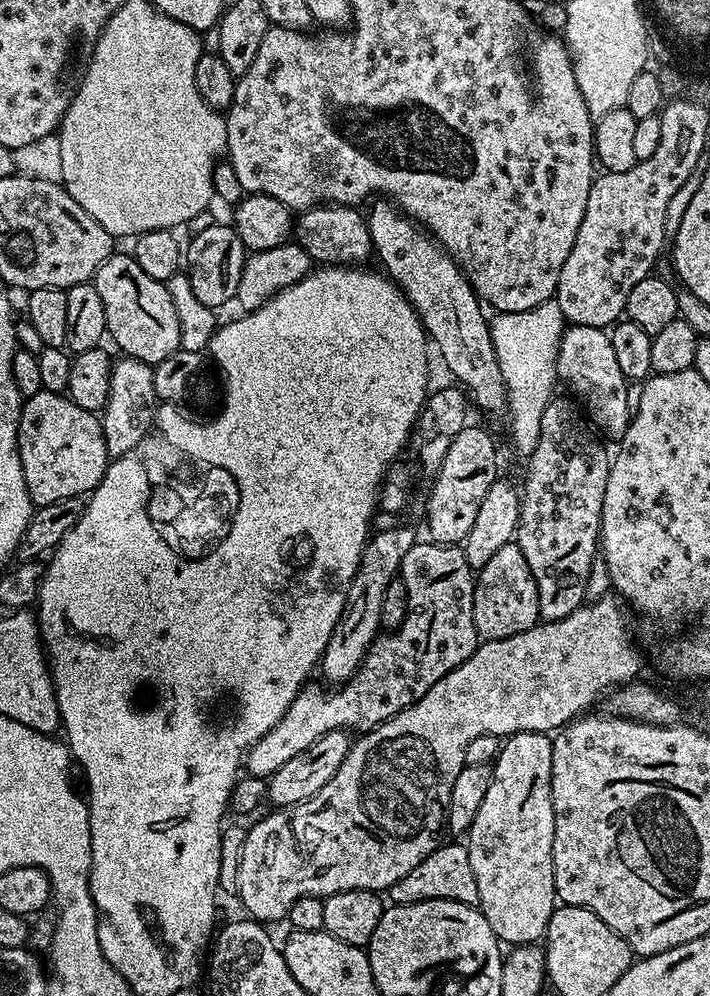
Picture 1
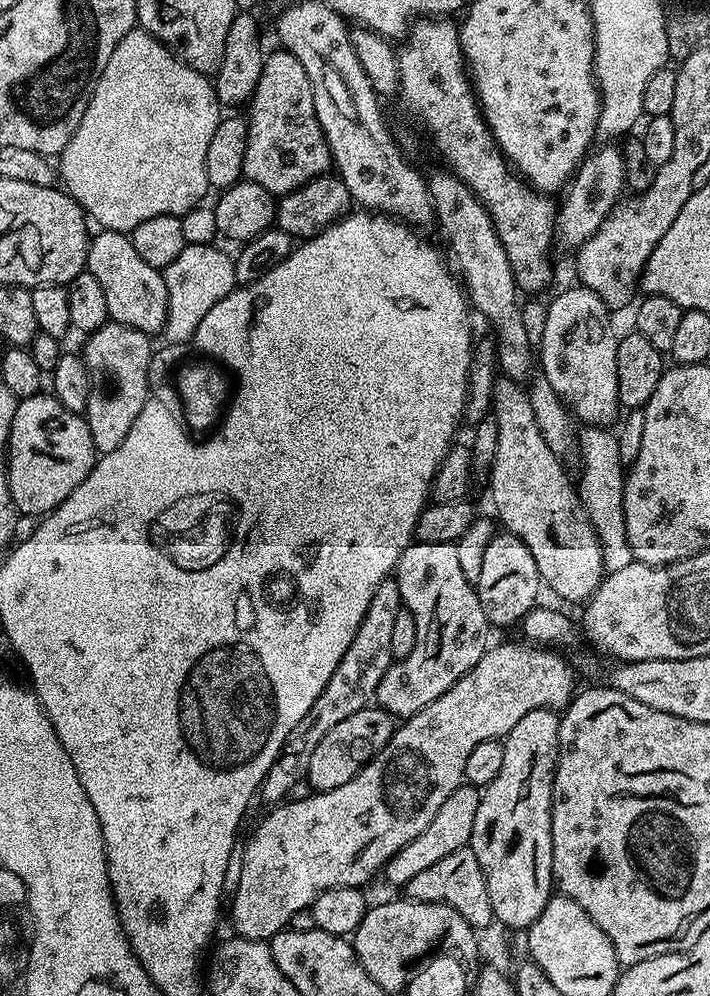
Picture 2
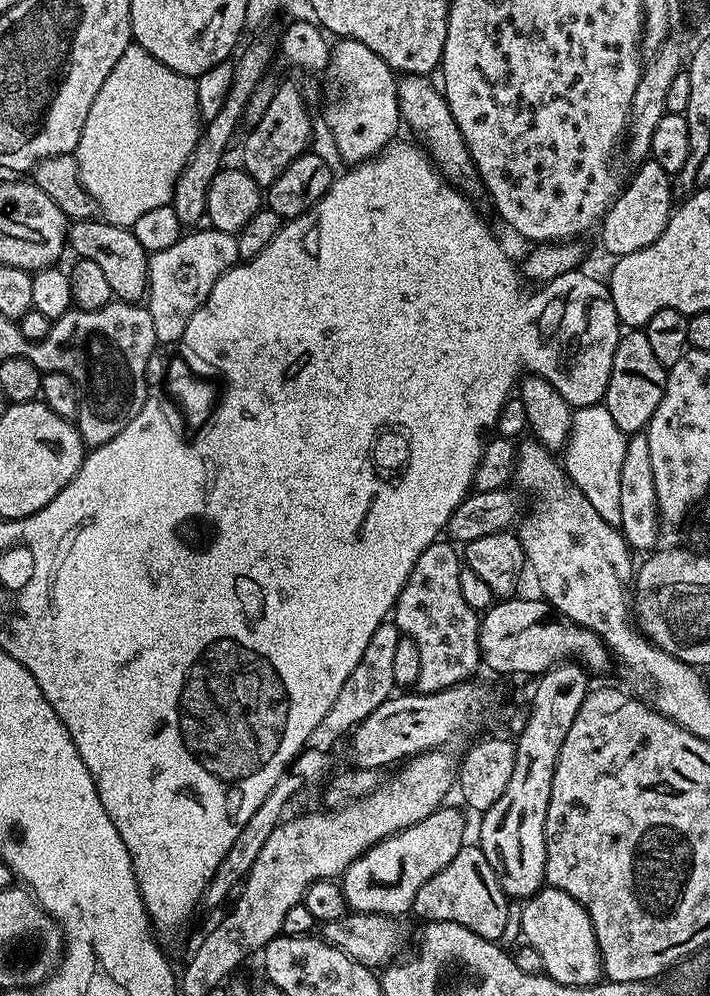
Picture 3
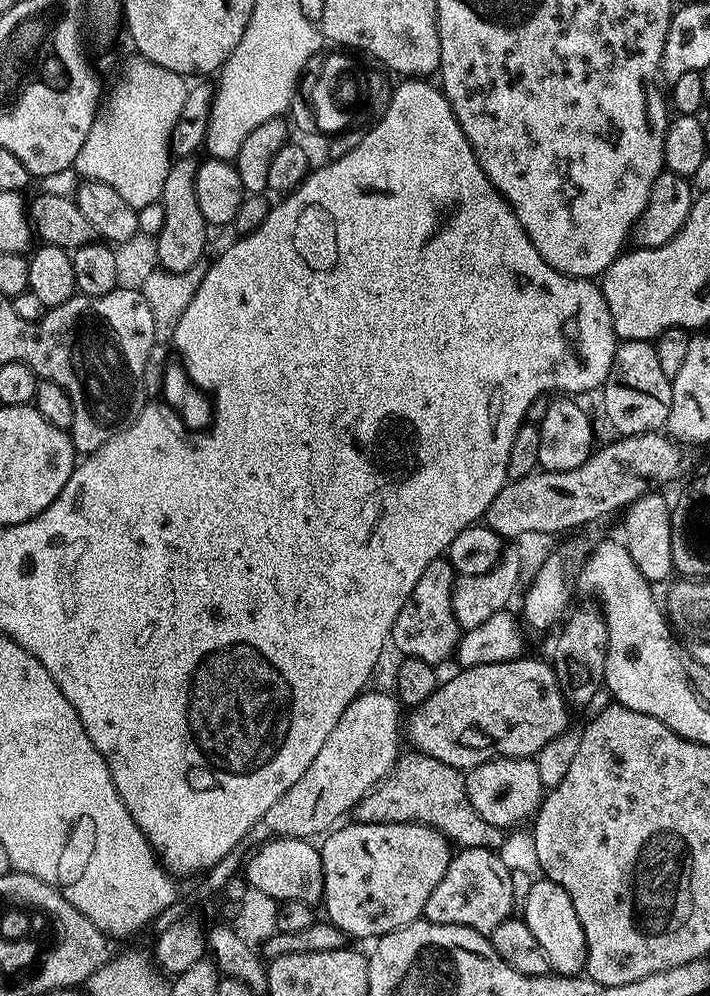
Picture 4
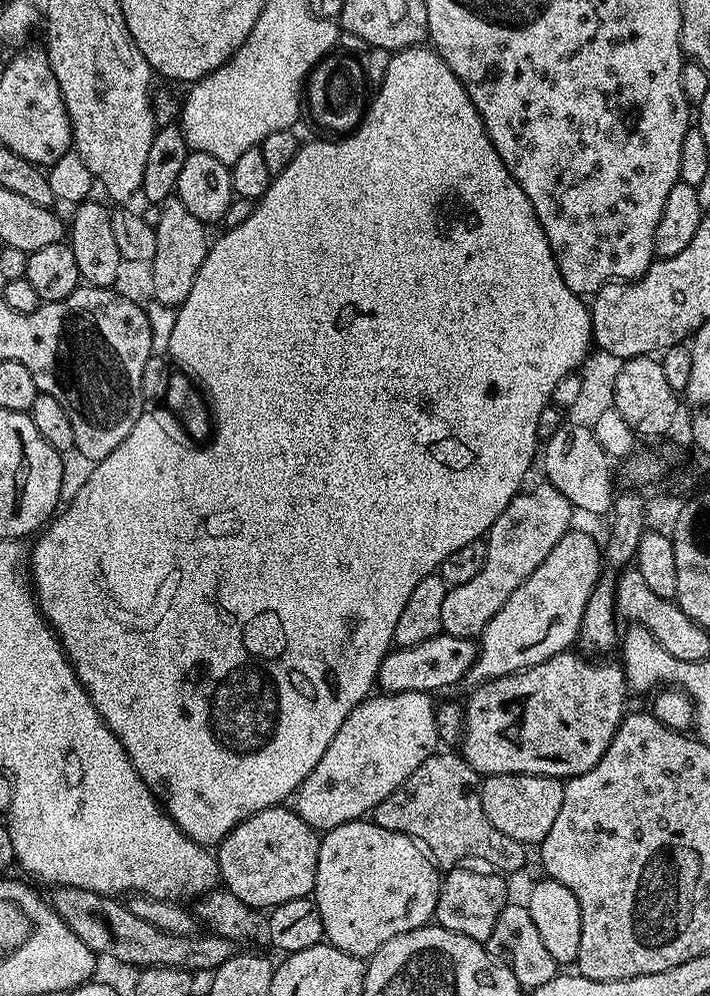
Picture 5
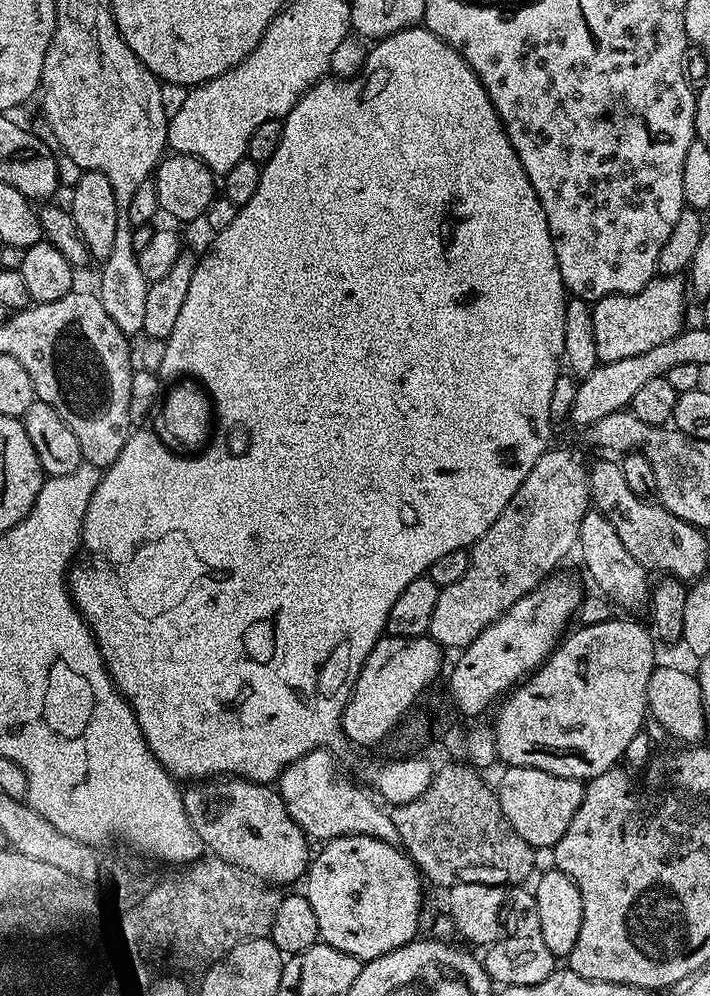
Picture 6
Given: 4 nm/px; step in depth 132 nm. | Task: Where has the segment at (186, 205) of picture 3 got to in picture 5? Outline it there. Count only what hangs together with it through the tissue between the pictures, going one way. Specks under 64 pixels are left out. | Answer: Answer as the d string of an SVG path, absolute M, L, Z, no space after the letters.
M175 194L159 205L158 212L160 217L154 220L156 245L151 261L154 272L153 301L175 309L188 297L198 270L202 270L202 262L210 247L209 229L201 220L194 218L194 214L186 210L186 206L182 206Z

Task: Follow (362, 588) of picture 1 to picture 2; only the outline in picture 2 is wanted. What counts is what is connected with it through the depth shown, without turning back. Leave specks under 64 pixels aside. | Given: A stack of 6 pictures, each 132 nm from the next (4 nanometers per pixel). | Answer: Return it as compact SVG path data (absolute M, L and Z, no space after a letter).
M394 578L383 580L378 590L374 590L370 606L366 606L366 618L362 618L358 634L354 634L354 642L350 642L346 654L342 654L342 662L338 662L334 674L330 674L330 682L326 682L322 694L318 694L318 702L314 702L306 718L302 718L302 722L290 730L290 738L286 738L274 766L270 766L258 793L259 799L264 799L268 806L279 805L291 793L292 787L305 779L310 754L314 754L314 746L322 742L326 730L338 726L342 718L350 718L350 714L358 714L358 710L369 707L378 690L378 682L382 682L386 670L394 663L390 641L401 608L398 582Z

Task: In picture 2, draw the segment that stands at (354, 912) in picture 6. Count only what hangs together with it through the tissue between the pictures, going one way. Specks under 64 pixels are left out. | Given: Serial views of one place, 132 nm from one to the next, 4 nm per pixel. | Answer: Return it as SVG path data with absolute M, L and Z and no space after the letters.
M462 783L456 787L454 794L442 802L438 814L434 814L434 819L430 821L430 826L414 838L414 842L406 842L394 858L382 869L382 876L385 876L392 884L407 886L410 878L415 878L421 870L427 870L428 867L434 866L434 862L446 858L446 854L454 854L454 850L462 850L469 847L472 843L472 831L474 830L474 818L478 815L478 806L480 805L481 789L475 784Z

